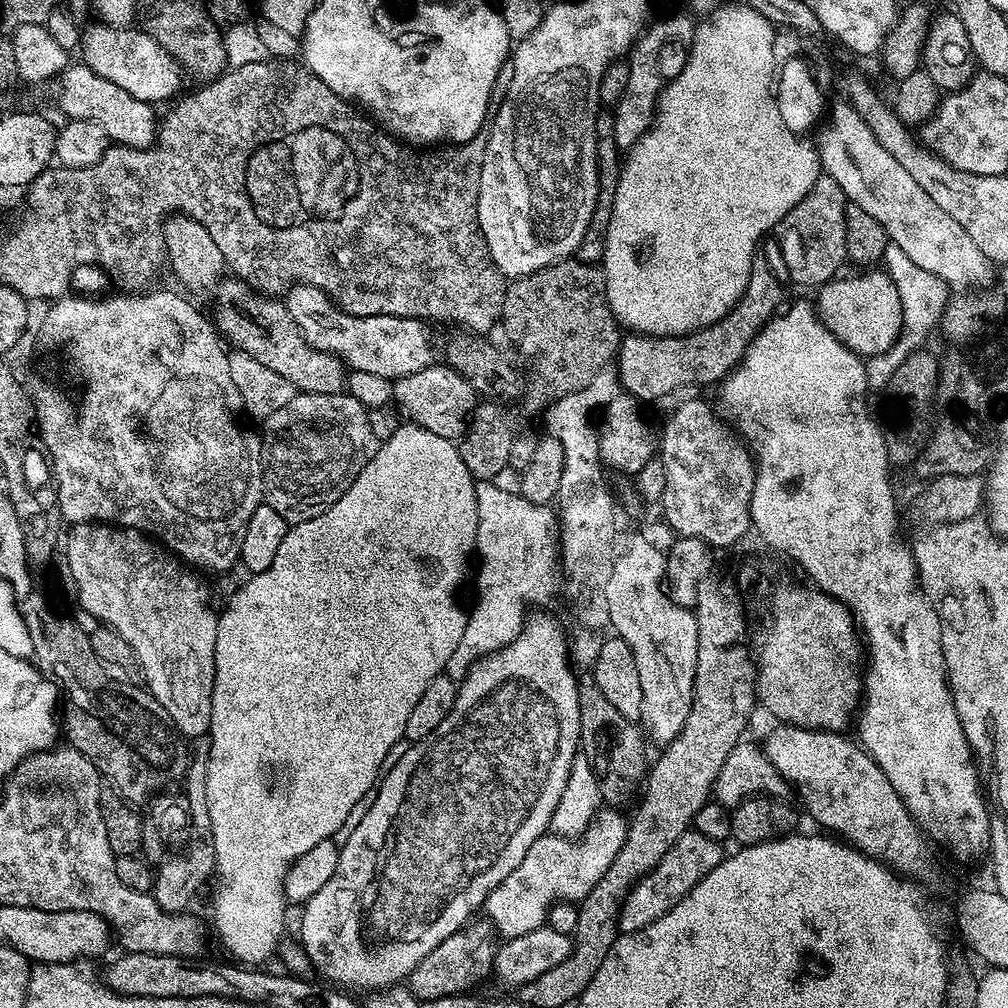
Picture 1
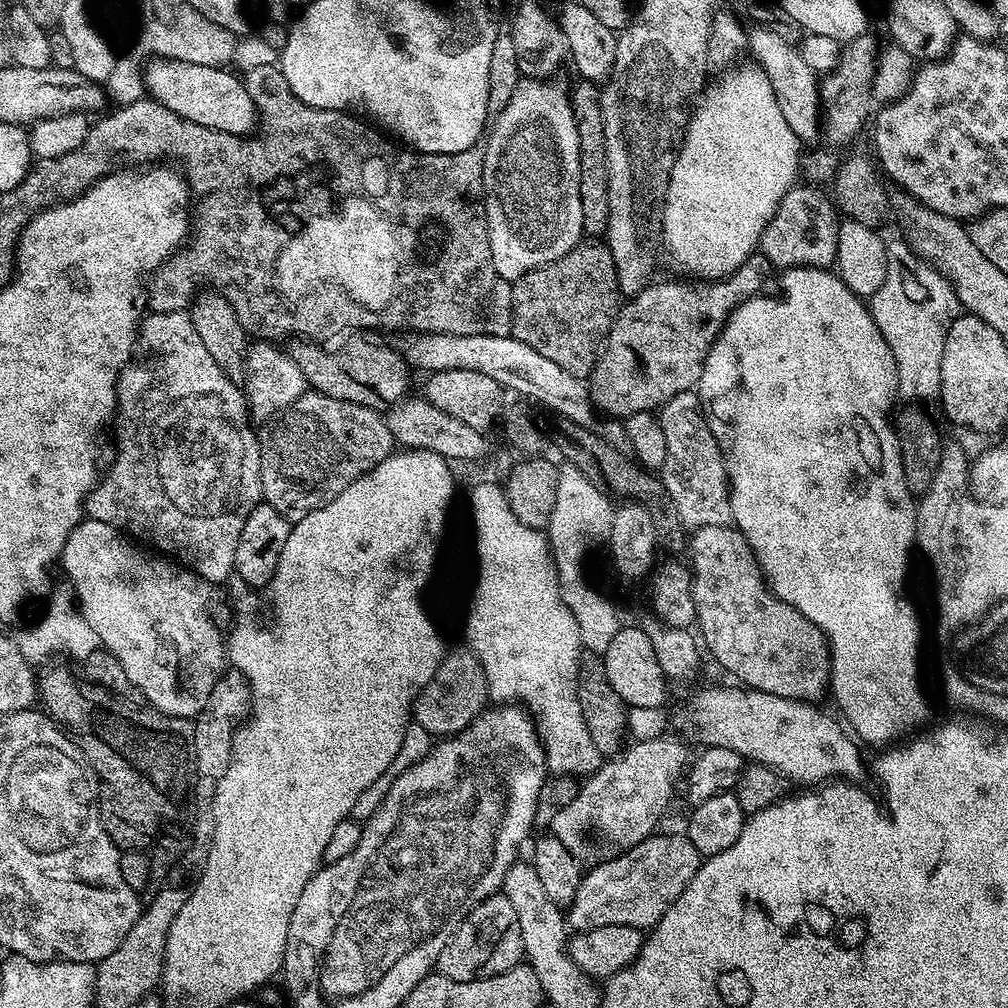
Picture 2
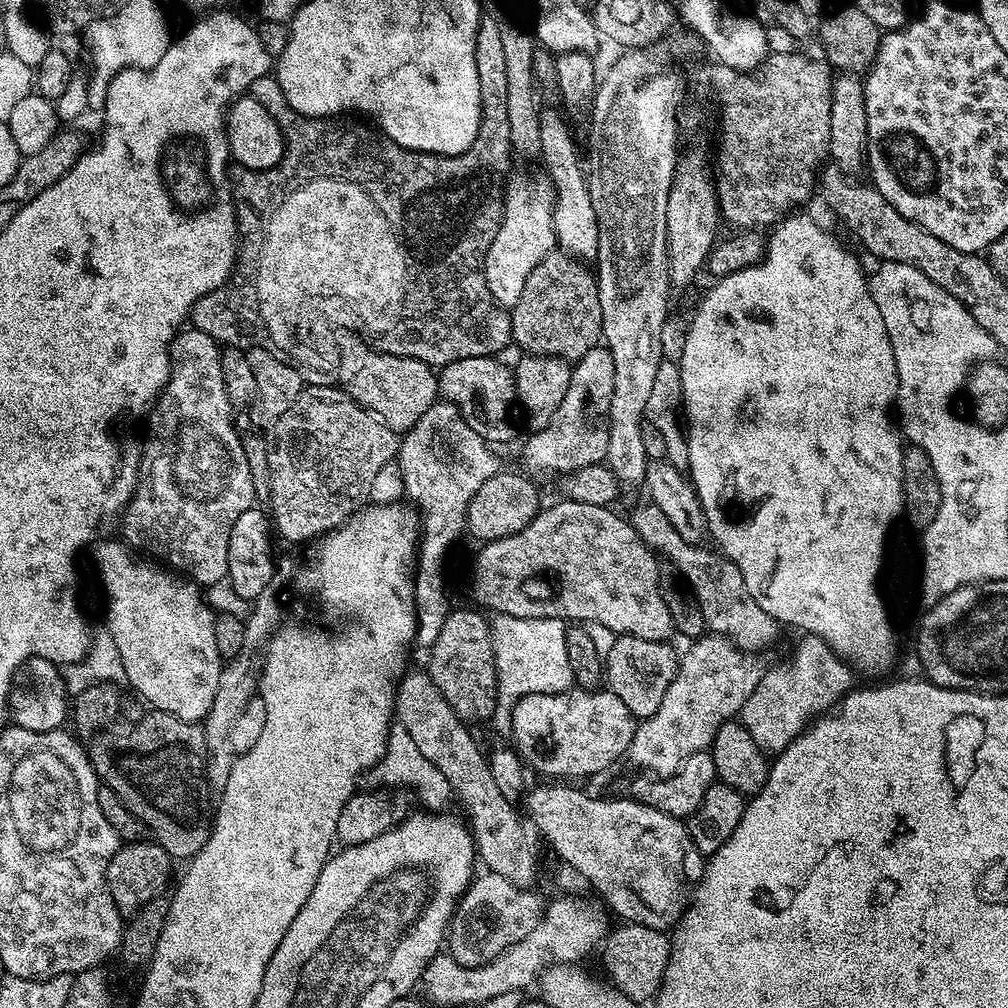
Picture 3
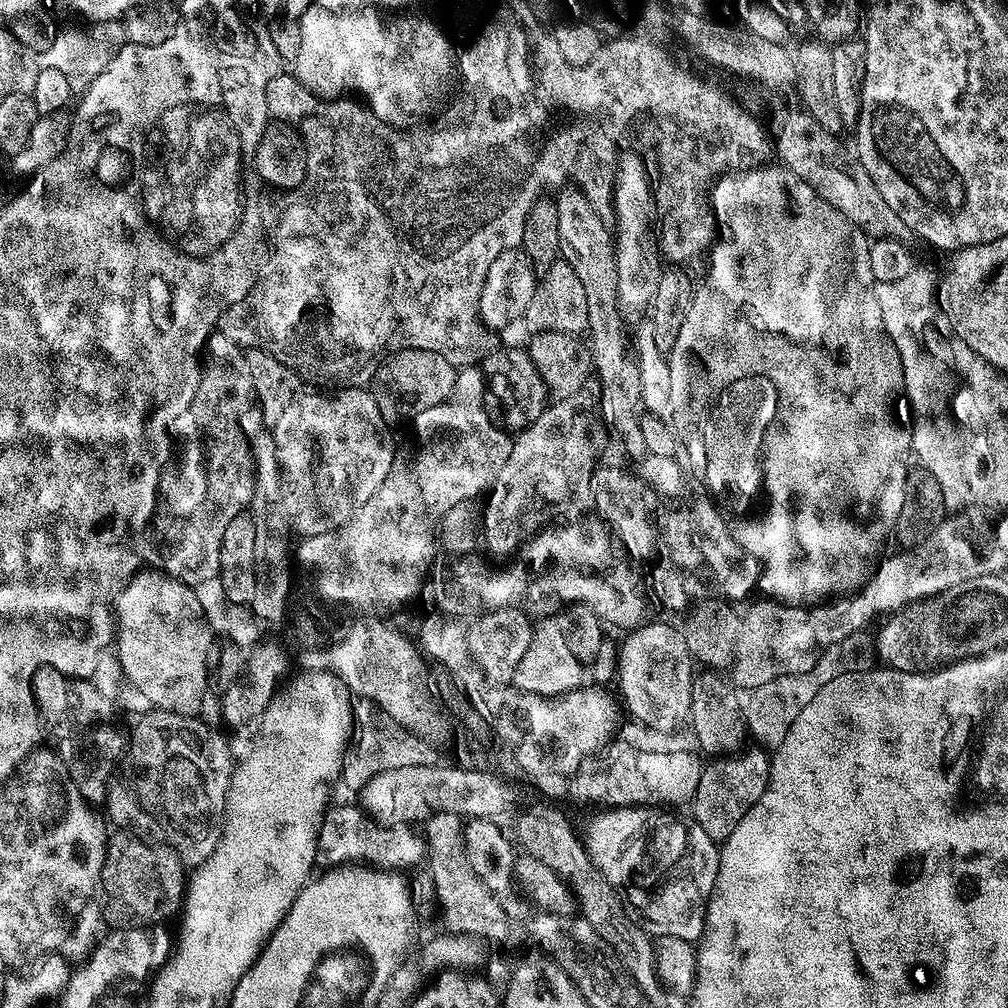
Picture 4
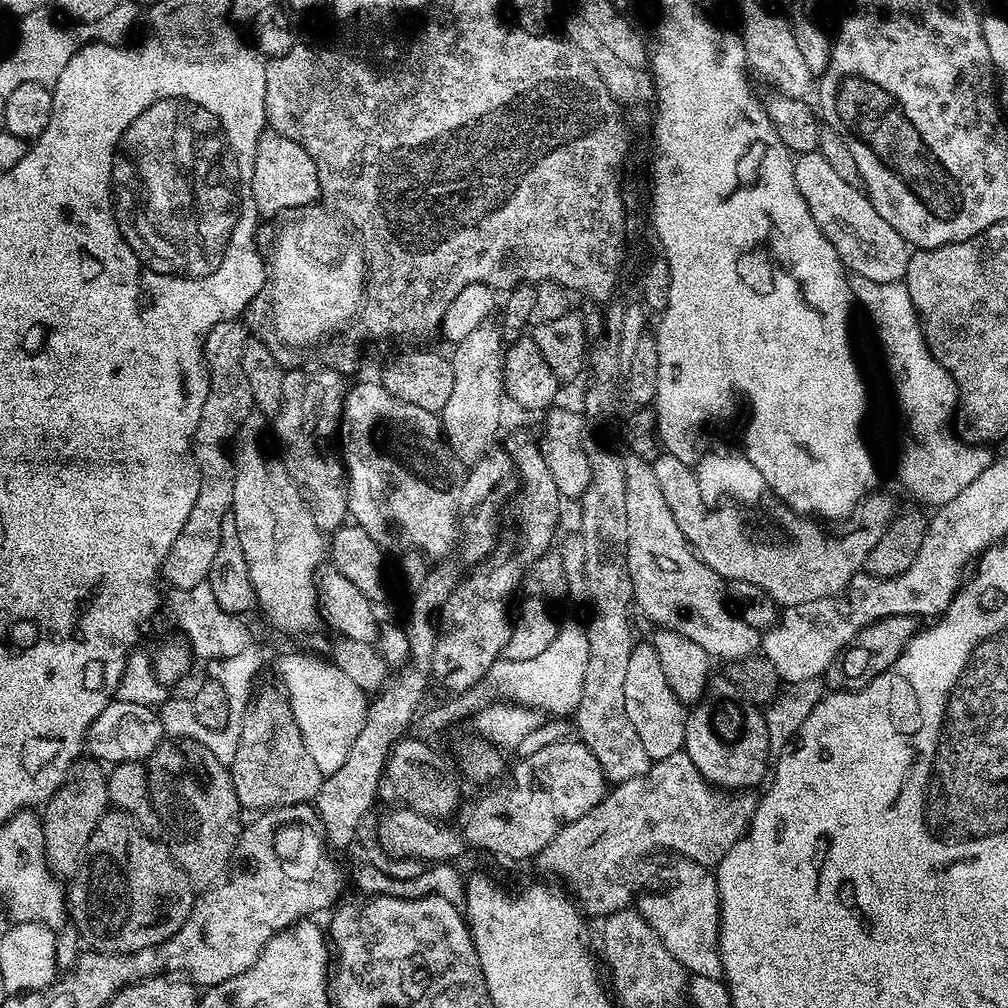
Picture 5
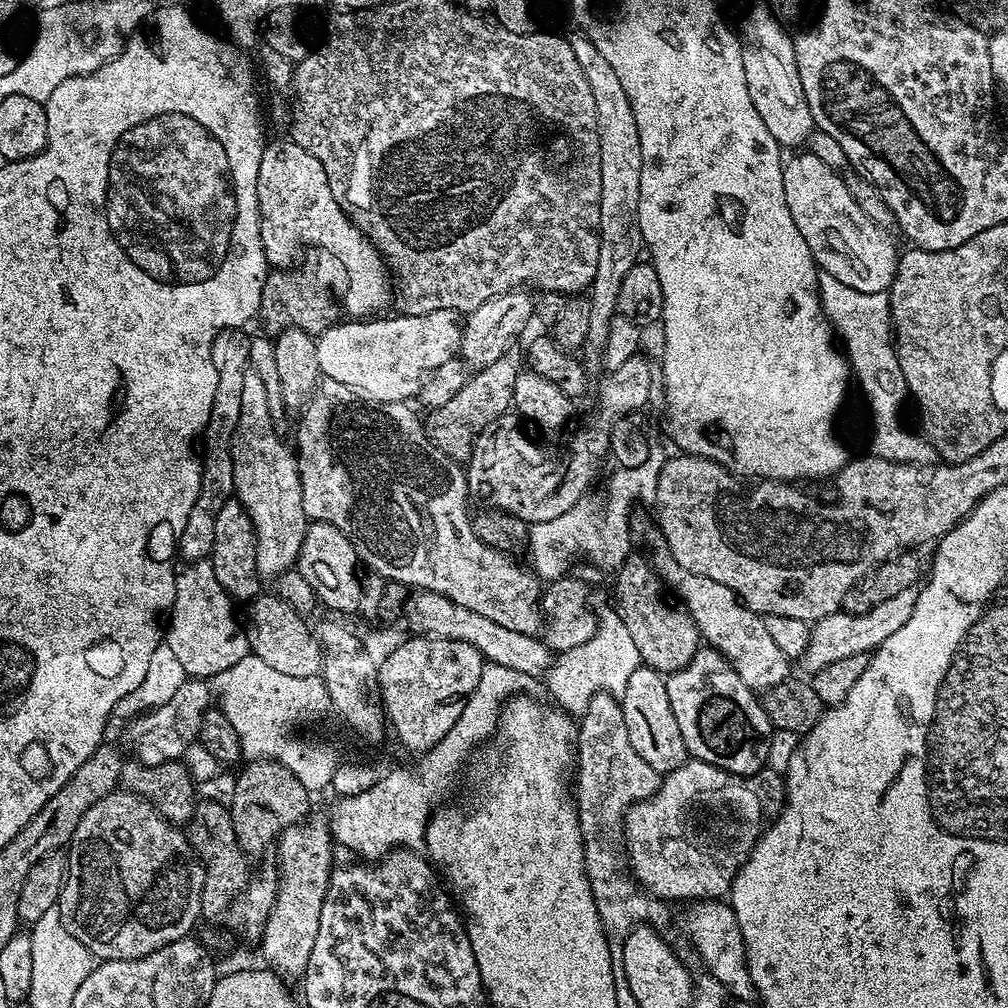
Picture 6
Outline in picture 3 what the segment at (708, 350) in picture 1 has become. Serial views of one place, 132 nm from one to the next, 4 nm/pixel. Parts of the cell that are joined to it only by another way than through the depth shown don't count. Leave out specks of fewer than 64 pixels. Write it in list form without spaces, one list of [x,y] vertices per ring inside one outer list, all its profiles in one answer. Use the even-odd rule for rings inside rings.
[[[597,346],[572,364],[570,386],[562,406],[542,429],[533,431],[524,444],[524,460],[534,470],[569,474],[591,464],[599,464],[608,455],[608,411],[614,390],[614,362],[607,347]]]

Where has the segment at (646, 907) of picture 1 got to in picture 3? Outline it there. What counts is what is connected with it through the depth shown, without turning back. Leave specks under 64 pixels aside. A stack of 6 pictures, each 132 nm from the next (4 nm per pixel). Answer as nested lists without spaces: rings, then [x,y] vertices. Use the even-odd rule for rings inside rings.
[[[560,894],[557,897],[553,904],[551,901],[545,907],[544,916],[538,922],[538,926],[534,926],[534,930],[530,930],[530,934],[526,934],[522,942],[514,942],[514,946],[510,946],[507,952],[498,954],[482,966],[464,966],[450,954],[437,954],[433,957],[422,975],[422,982],[428,986],[433,1002],[483,1006],[490,998],[498,998],[498,994],[520,992],[531,984],[533,987],[534,981],[548,967],[550,961],[583,961],[583,956],[595,944],[597,947],[608,935],[609,913],[599,903],[596,905],[592,900],[583,900],[585,897],[580,894]]]

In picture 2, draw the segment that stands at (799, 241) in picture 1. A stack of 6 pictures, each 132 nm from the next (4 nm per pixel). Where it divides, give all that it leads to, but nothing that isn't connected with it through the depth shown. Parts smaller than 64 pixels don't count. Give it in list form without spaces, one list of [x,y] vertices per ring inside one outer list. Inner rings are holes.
[[[794,186],[779,203],[778,210],[762,232],[759,251],[773,266],[782,270],[791,267],[828,268],[836,260],[840,216],[831,197],[817,187]]]

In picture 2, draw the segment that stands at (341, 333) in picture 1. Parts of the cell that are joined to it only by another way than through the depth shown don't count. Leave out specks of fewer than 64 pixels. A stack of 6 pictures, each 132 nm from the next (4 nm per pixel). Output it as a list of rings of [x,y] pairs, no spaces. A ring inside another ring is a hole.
[[[418,332],[415,334],[408,334],[403,337],[405,340],[398,344],[398,351],[407,362],[409,369],[416,370],[421,368],[424,374],[431,374],[433,372],[441,372],[446,369],[464,369],[477,370],[480,374],[489,375],[498,382],[500,386],[507,391],[518,392],[526,397],[525,399],[538,400],[542,405],[554,410],[554,414],[559,417],[572,420],[578,426],[590,430],[592,434],[600,437],[601,440],[613,446],[620,453],[633,457],[633,447],[631,445],[630,436],[626,434],[624,423],[621,419],[613,419],[612,424],[606,424],[599,420],[601,417],[597,412],[595,404],[592,402],[591,396],[588,392],[587,383],[576,375],[570,374],[568,370],[563,370],[562,366],[555,365],[553,361],[538,354],[533,347],[528,343],[522,342],[520,339],[512,336],[500,335],[442,335],[430,334],[429,332]]]

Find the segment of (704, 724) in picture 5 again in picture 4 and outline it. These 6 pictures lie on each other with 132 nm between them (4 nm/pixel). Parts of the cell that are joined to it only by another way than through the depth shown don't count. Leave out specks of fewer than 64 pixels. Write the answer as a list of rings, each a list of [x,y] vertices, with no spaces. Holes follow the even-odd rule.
[[[753,746],[749,752],[744,752],[740,760],[726,760],[730,758],[716,758],[713,764],[703,765],[698,778],[698,790],[690,801],[692,816],[696,819],[696,828],[710,834],[710,838],[723,842],[734,834],[738,822],[746,818],[746,814],[756,805],[758,798],[768,785],[769,753]]]

